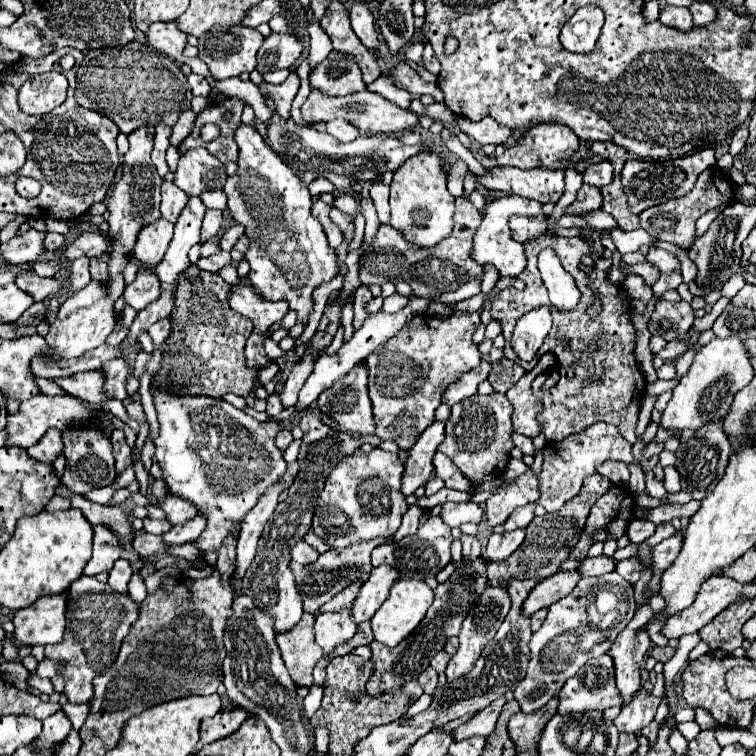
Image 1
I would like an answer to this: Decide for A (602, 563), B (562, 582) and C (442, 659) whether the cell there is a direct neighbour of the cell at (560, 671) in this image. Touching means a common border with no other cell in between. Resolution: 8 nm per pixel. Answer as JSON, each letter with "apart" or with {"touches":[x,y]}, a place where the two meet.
{"A":{"touches":[598,575]},"B":{"touches":[566,594]},"C":"apart"}

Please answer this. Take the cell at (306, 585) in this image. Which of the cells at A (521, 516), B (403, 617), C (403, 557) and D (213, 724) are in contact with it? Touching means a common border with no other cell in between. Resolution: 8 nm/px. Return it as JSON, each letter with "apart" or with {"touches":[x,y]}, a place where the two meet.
{"A":"apart","B":"apart","C":{"touches":[373,549]},"D":"apart"}

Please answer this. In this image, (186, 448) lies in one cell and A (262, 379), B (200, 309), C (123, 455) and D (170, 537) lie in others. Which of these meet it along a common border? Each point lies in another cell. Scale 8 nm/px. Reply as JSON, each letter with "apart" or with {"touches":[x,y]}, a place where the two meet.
{"A":"apart","B":{"touches":[185,395]},"C":"apart","D":{"touches":[203,525]}}

